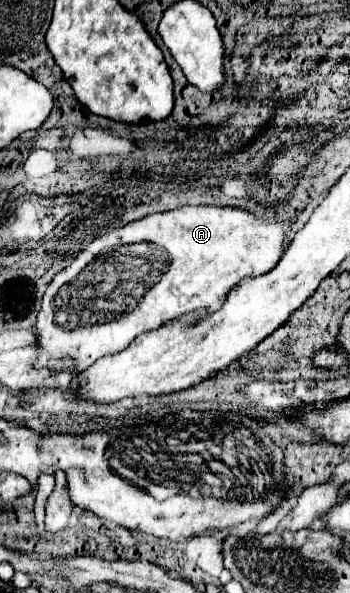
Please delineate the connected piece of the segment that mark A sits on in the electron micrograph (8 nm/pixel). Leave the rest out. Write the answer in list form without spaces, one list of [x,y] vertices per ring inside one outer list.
[[[181,207],[175,211],[167,211],[167,213],[155,213],[155,215],[147,215],[139,221],[127,223],[115,231],[109,231],[97,239],[93,239],[81,253],[77,253],[77,257],[73,259],[73,263],[69,267],[65,267],[63,271],[59,271],[51,283],[45,289],[45,295],[41,299],[41,311],[37,315],[35,321],[35,335],[37,335],[37,345],[39,345],[39,355],[33,363],[35,369],[51,369],[55,373],[61,371],[69,371],[73,377],[81,375],[89,365],[93,365],[93,361],[97,361],[99,357],[105,355],[113,355],[121,349],[125,349],[137,335],[159,329],[163,323],[179,319],[181,315],[187,313],[195,313],[199,309],[205,309],[207,313],[215,313],[221,305],[223,299],[227,297],[227,291],[231,291],[233,287],[237,287],[241,283],[241,279],[245,277],[259,277],[263,273],[267,273],[269,269],[275,267],[275,263],[281,259],[283,249],[285,249],[285,237],[295,231],[295,225],[289,221],[275,221],[275,219],[265,219],[265,217],[257,217],[249,211],[243,209],[235,209],[235,207]]]

